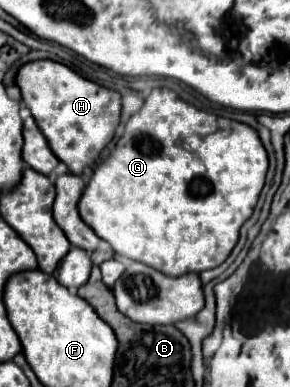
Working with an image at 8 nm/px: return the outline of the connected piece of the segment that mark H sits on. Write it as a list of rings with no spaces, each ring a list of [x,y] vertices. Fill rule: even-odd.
[[[30,61],[22,65],[16,75],[16,85],[20,87],[22,99],[26,107],[32,111],[32,117],[36,119],[40,131],[48,139],[50,149],[62,163],[68,165],[70,173],[80,175],[82,169],[94,163],[94,159],[102,153],[102,149],[112,141],[114,129],[120,123],[120,93],[118,91],[106,89],[94,81],[88,81],[80,77],[78,73],[74,73],[70,67],[56,61]]]

